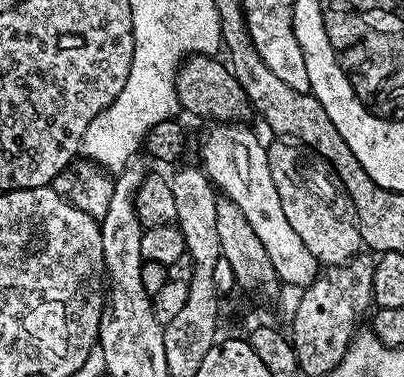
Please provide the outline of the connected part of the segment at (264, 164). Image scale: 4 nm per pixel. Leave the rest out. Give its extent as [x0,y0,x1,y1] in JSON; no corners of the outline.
[202,122,318,286]

